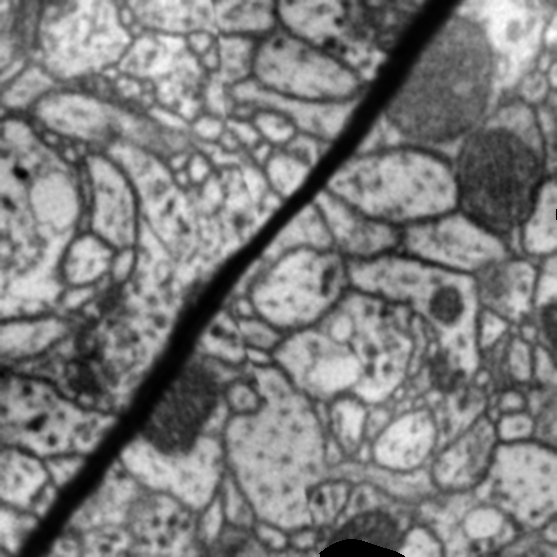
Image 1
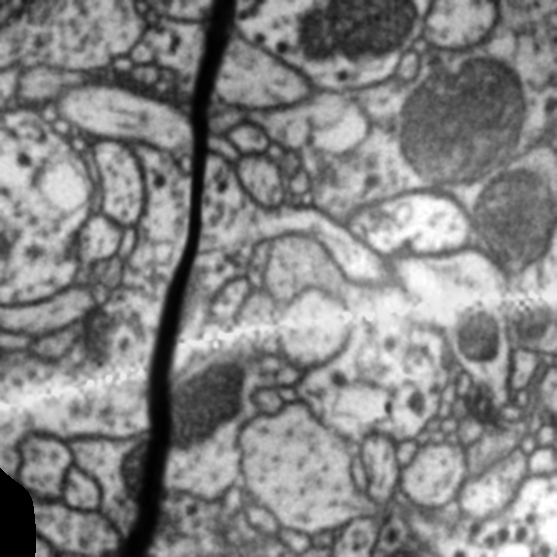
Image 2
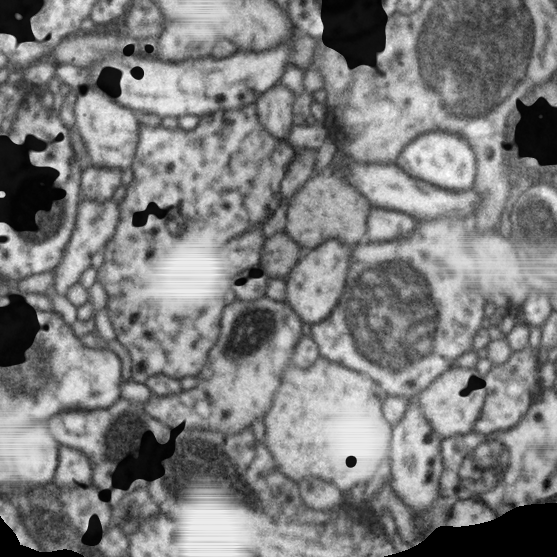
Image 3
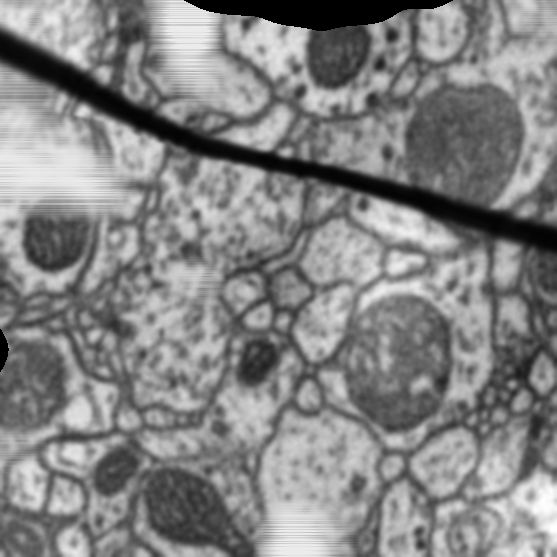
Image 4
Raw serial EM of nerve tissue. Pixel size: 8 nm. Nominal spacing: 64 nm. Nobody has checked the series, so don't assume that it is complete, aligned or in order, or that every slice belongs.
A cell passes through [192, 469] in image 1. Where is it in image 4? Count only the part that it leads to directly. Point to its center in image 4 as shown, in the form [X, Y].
[265, 371]

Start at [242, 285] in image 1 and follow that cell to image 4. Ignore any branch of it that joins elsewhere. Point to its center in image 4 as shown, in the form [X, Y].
[286, 288]

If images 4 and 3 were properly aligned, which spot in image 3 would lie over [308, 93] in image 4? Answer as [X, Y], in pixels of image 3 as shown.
[314, 16]

